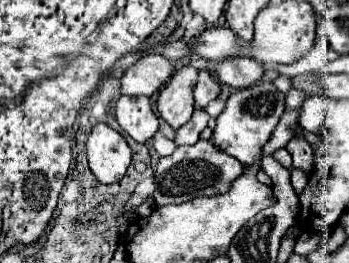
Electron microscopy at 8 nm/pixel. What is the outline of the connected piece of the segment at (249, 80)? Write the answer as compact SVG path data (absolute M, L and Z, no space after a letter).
M230 57L226 61L216 63L216 75L220 83L236 87L236 89L246 89L260 81L264 73L264 67L248 57Z

